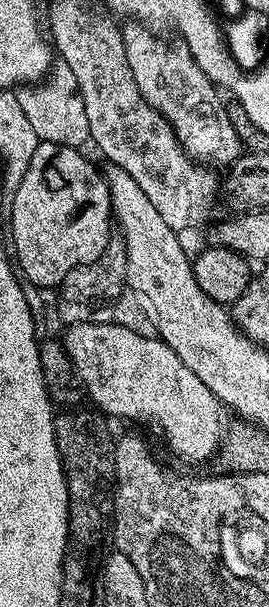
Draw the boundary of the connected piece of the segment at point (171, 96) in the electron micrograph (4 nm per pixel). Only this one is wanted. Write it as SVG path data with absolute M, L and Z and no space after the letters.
M130 21L122 27L122 40L124 41L124 53L128 53L128 69L132 69L132 78L136 80L136 85L152 105L163 117L172 125L176 137L180 141L182 150L199 165L214 165L210 163L226 163L230 165L243 154L242 143L236 137L236 129L232 129L232 121L228 121L226 103L221 99L219 88L215 87L207 71L200 69L200 65L192 57L181 42L165 43L162 39L157 39L155 32L151 28L137 22Z

